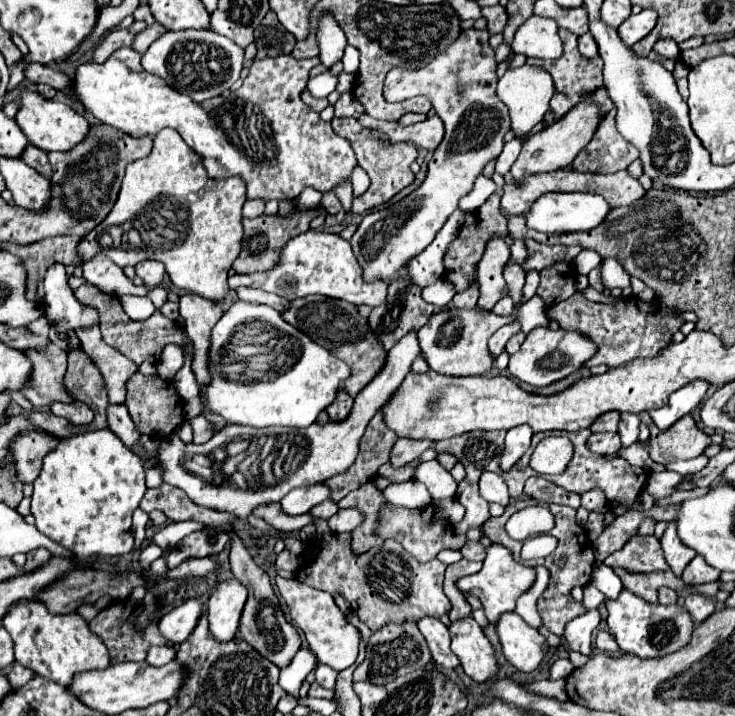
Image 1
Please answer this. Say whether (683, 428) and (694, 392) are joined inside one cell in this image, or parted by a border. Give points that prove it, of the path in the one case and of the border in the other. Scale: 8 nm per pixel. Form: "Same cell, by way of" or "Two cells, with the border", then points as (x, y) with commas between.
Two cells, with the border (648, 412), (649, 418), (652, 418), (653, 424), (659, 430), (668, 430), (668, 427), (671, 427), (678, 419), (690, 414)

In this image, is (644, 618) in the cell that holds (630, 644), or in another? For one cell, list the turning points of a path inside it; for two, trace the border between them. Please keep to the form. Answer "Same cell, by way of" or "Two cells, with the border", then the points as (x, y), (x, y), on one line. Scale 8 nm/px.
Same cell, by way of (636, 632)

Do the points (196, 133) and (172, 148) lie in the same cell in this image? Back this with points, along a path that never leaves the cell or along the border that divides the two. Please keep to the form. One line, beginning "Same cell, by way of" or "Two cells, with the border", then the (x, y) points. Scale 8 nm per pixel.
Two cells, with the border (153, 138), (165, 128), (176, 130), (178, 137), (181, 137), (201, 157), (201, 162), (204, 164), (205, 170), (210, 177), (214, 179), (228, 178)

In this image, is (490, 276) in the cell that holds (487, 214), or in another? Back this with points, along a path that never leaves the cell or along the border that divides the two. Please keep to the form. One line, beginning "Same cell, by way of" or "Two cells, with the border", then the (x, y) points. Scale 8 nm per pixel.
Two cells, with the border (476, 283), (477, 264), (480, 262), (480, 259), (482, 259), (482, 257), (484, 256), (487, 244), (495, 237)

